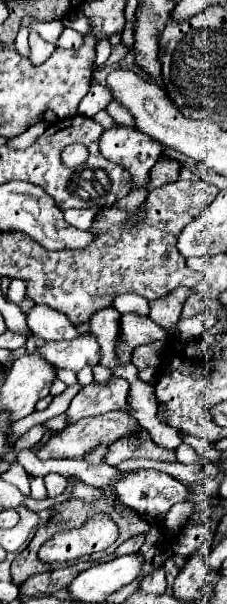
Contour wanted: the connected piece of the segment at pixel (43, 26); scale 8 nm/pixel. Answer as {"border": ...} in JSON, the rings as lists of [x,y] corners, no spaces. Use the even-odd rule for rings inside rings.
{"border":[[[54,20],[46,23],[35,22],[31,25],[31,28],[40,34],[45,41],[52,44],[56,44],[60,32],[64,30],[64,26],[60,20]],[[58,30],[58,32],[56,32]]]}

